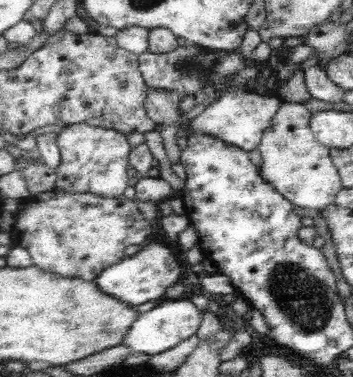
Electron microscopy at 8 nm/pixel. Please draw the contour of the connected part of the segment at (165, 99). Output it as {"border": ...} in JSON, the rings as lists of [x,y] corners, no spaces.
{"border":[[[149,88],[146,97],[146,110],[152,121],[158,125],[172,123],[177,117],[182,98],[166,89]]]}

